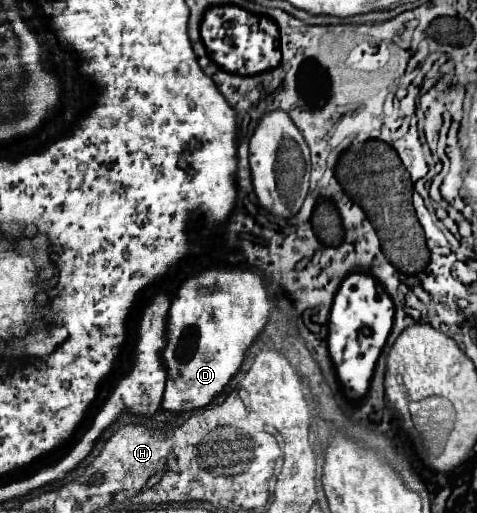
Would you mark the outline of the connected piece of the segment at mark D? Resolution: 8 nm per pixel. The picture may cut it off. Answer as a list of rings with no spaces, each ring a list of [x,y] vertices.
[[[207,269],[183,281],[177,291],[177,299],[171,303],[171,311],[167,315],[167,345],[161,351],[167,381],[161,409],[169,413],[183,413],[207,407],[237,375],[247,349],[265,329],[269,313],[271,303],[263,287],[263,277],[255,269]]]

